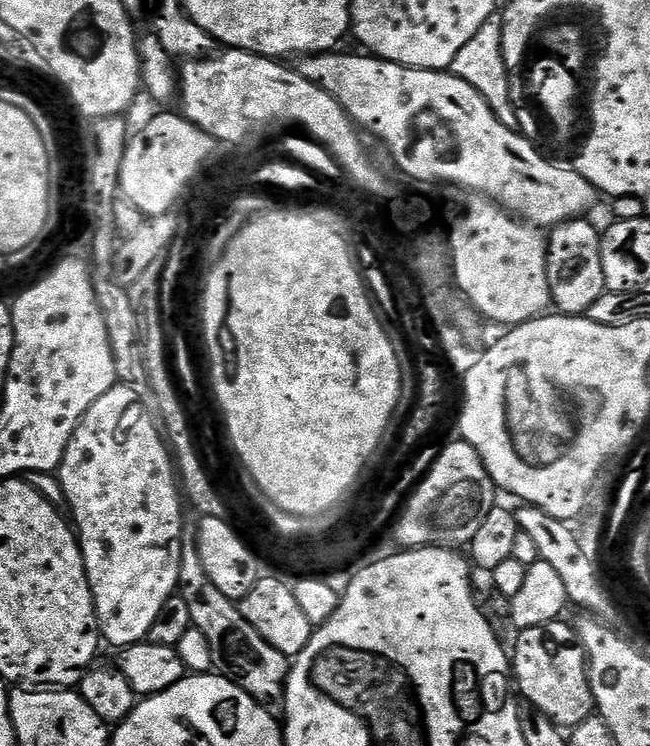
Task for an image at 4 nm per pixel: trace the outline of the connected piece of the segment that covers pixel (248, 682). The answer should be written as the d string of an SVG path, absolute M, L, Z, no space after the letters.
M185 535L180 545L180 587L178 594L190 606L192 627L206 634L206 642L210 642L210 654L214 654L213 669L219 675L233 680L239 688L246 690L250 698L254 698L265 706L283 701L284 691L288 683L290 671L289 657L283 656L246 618L242 618L240 605L235 600L226 598L214 582L210 582L210 574L206 574L206 566L202 564L202 554L196 545L195 535Z

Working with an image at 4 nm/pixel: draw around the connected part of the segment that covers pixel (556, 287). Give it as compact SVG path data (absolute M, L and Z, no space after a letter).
M581 218L570 220L551 229L548 236L547 270L548 281L552 287L552 303L557 313L566 316L582 316L587 314L590 306L602 298L606 291L606 274L602 274L601 239L600 230L596 230L589 219Z

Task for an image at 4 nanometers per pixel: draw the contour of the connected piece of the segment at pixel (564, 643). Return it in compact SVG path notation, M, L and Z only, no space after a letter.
M558 619L523 629L510 664L519 695L561 728L571 730L593 715L596 699L588 680L588 655L584 653L584 645L577 629L564 623L563 619Z

